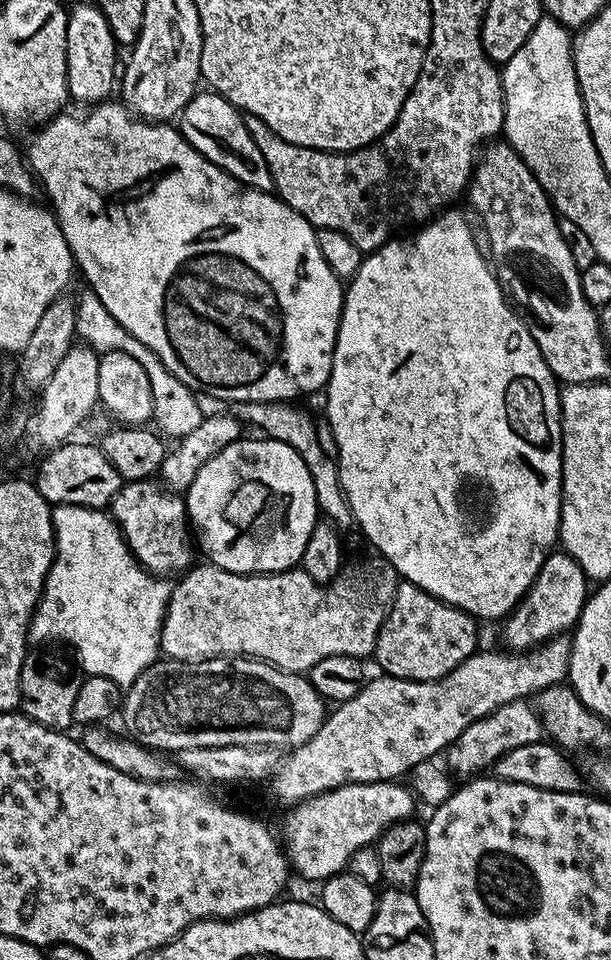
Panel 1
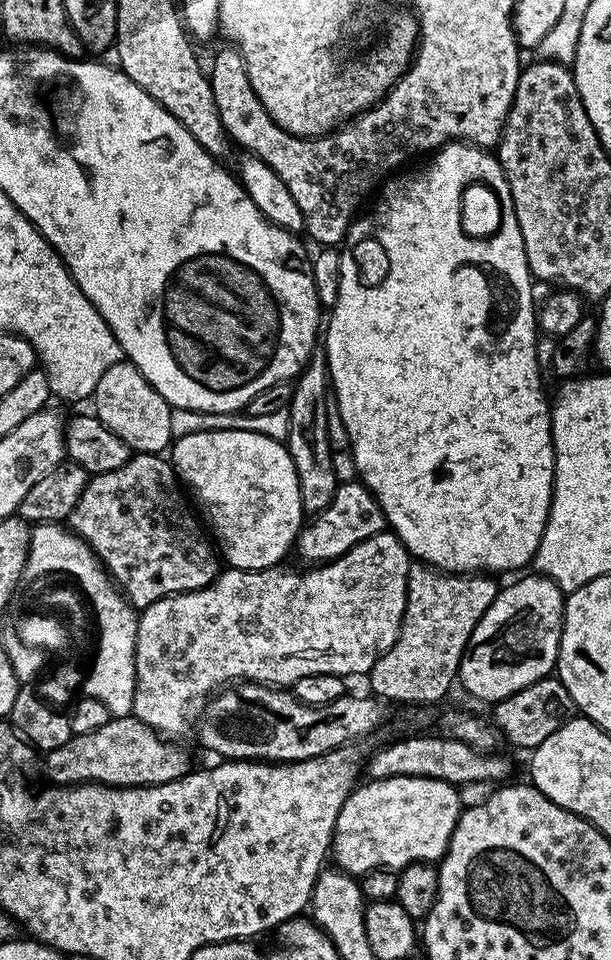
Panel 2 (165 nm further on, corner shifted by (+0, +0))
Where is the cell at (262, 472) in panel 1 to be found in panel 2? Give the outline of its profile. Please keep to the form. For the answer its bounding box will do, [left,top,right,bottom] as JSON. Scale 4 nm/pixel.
[170,429,306,572]

